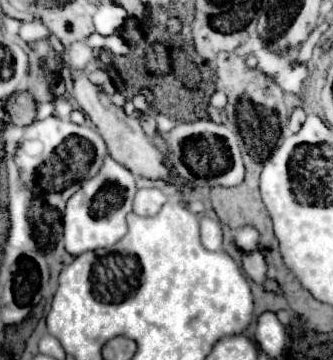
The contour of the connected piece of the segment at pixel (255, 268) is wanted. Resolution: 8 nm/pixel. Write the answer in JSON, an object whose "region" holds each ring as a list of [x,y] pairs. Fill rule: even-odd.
{"region":[[[262,253],[242,255],[242,267],[252,281],[256,281],[256,283],[266,281],[266,261],[262,259]]]}

